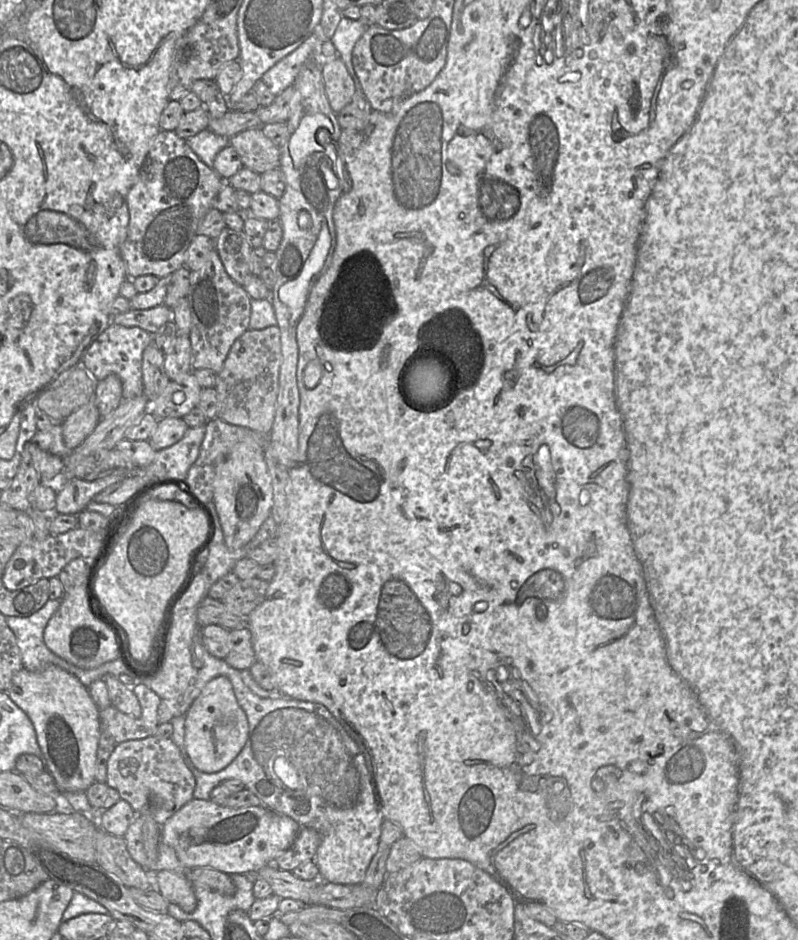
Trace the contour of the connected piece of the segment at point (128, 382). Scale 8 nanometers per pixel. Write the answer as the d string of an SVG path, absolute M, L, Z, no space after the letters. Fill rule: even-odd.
M110 323L85 350L80 364L96 381L112 374L118 376L122 383L123 400L133 399L143 394L142 357L151 341L152 334L142 328Z

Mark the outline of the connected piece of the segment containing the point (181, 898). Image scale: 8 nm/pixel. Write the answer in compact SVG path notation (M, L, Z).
M161 870L155 875L155 889L169 902L180 906L185 912L193 912L197 899L188 874Z

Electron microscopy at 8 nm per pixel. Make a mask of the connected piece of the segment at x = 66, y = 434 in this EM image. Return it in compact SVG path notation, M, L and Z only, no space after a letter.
M94 399L74 411L60 424L66 447L78 447L94 431L100 420L101 415Z

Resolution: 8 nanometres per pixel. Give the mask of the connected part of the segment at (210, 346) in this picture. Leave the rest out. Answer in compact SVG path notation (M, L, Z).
M215 248L208 253L204 267L190 271L189 290L186 297L192 319L191 331L188 334L192 350L192 368L193 370L208 369L217 374L222 370L233 343L249 329L251 298L243 286L235 283L227 274Z

